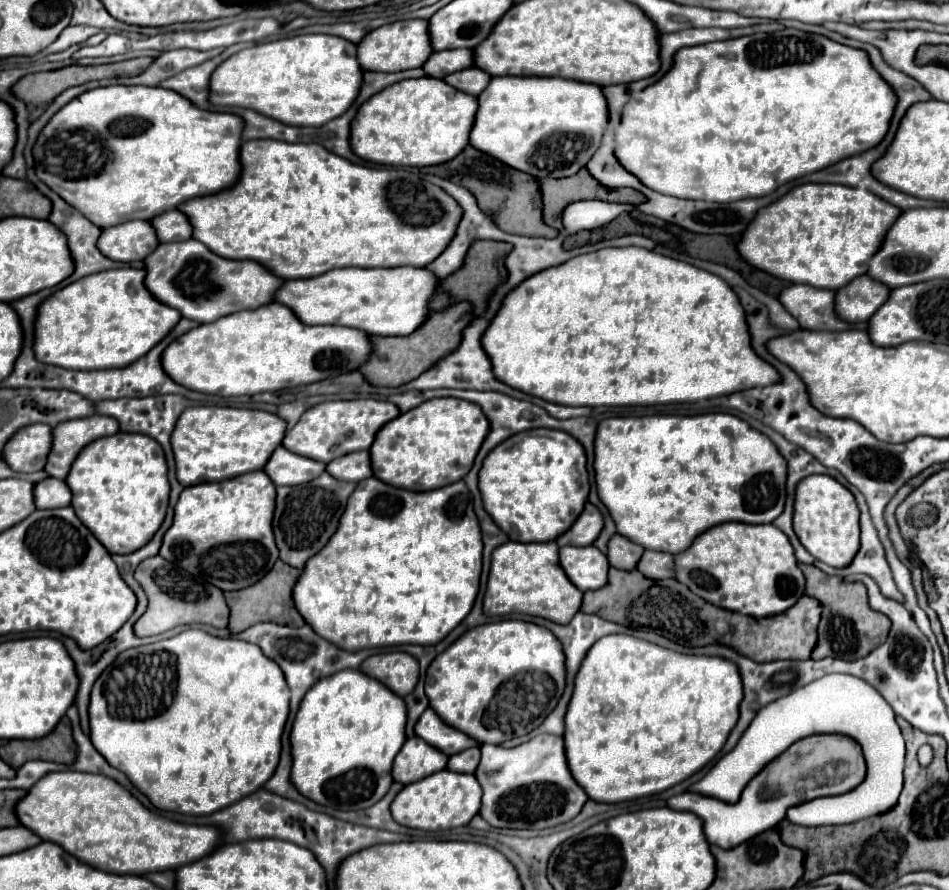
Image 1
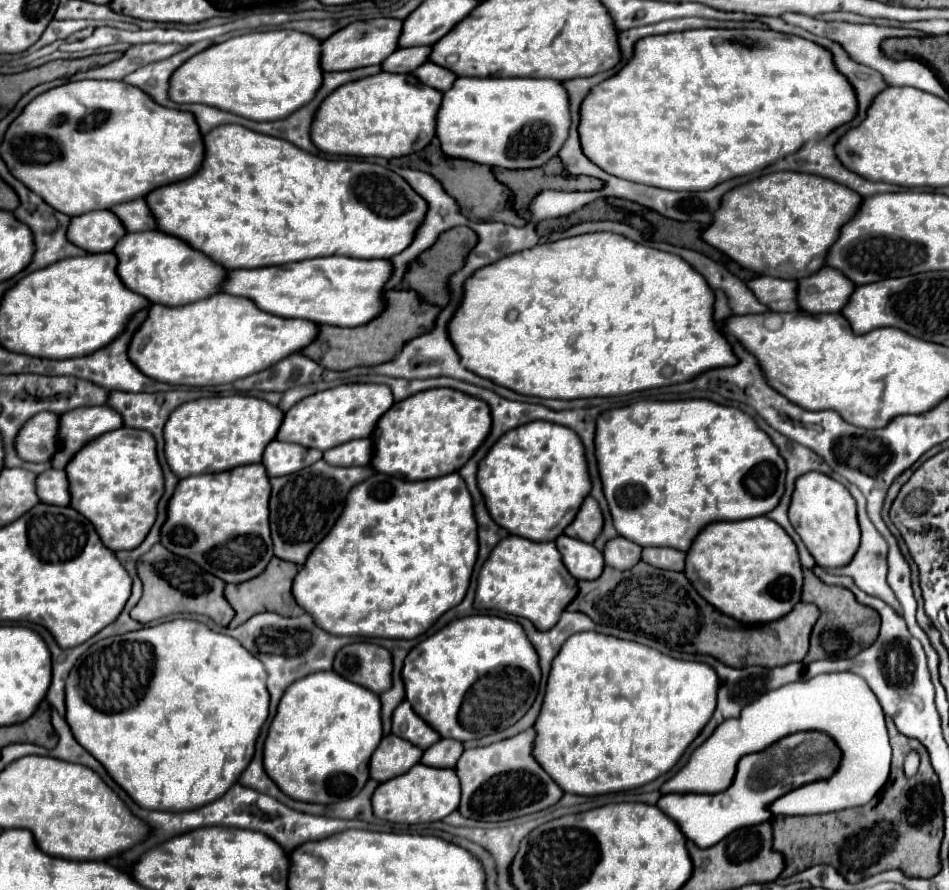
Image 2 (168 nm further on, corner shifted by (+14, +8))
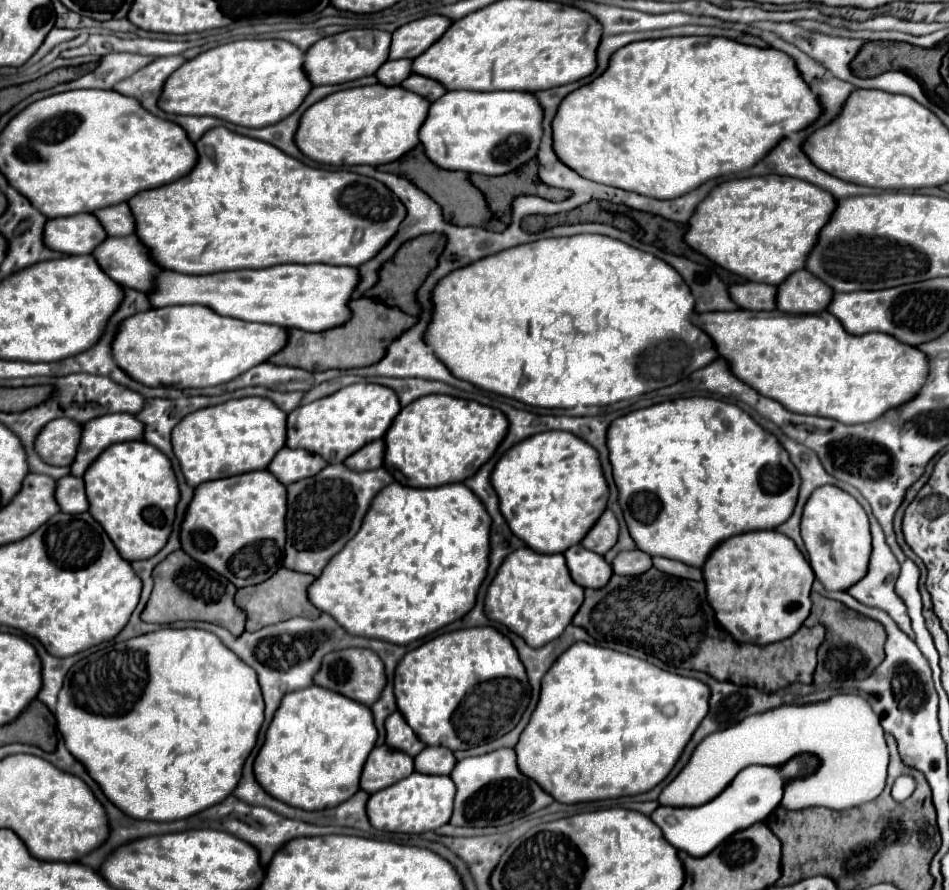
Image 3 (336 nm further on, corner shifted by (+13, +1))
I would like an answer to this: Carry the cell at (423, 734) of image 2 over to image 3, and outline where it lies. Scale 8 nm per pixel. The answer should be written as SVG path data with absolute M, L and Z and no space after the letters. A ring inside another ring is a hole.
M395 711L387 717L385 729L387 729L387 745L389 747L401 749L403 753L409 753L411 757L419 755L425 749L425 743L419 741L419 737L411 731L411 727L407 725L405 717L399 711Z

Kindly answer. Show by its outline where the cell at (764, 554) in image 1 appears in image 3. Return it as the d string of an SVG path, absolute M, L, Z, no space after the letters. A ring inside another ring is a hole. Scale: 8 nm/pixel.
M749 531L729 537L711 551L701 571L707 587L707 599L715 611L717 621L741 643L767 645L773 641L781 641L783 637L793 635L809 615L809 593L811 583L815 579L813 569L809 567L801 551L795 547L795 543L779 531Z

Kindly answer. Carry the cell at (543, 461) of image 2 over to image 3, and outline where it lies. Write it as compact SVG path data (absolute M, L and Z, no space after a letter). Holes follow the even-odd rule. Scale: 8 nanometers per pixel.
M545 431L513 445L497 461L491 473L491 485L499 497L499 509L509 529L537 553L563 553L569 545L577 545L605 511L609 487L603 477L597 451L567 431Z

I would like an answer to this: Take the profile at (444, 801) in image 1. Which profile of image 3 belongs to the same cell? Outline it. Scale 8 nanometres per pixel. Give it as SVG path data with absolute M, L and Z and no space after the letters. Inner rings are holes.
M413 773L403 781L373 793L367 801L367 815L375 829L393 833L425 833L449 823L453 813L455 785L451 777L433 777L423 773Z

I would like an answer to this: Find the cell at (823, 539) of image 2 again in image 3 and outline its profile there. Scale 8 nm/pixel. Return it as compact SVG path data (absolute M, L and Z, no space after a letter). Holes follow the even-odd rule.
M823 485L811 493L801 515L801 537L815 577L829 591L845 591L865 575L871 555L869 521L863 507L843 489L835 485Z

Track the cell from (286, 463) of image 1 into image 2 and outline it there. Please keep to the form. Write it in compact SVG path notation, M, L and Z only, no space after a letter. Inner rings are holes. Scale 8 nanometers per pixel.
M272 440L264 450L262 464L268 470L268 476L286 476L306 466L312 466L312 462L318 462L320 458L322 458L320 450L304 448L300 444L286 444L280 440Z

